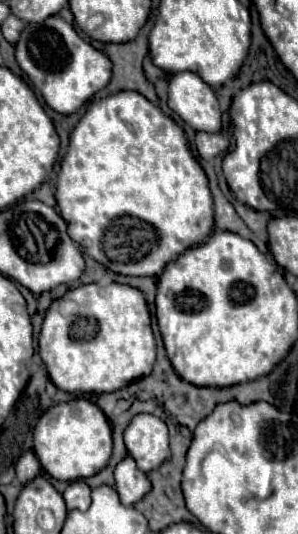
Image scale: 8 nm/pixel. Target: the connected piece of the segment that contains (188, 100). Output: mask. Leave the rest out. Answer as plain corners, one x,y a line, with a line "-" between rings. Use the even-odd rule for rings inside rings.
175,73
169,81
169,107
195,131
219,131
221,109
215,91
197,73

